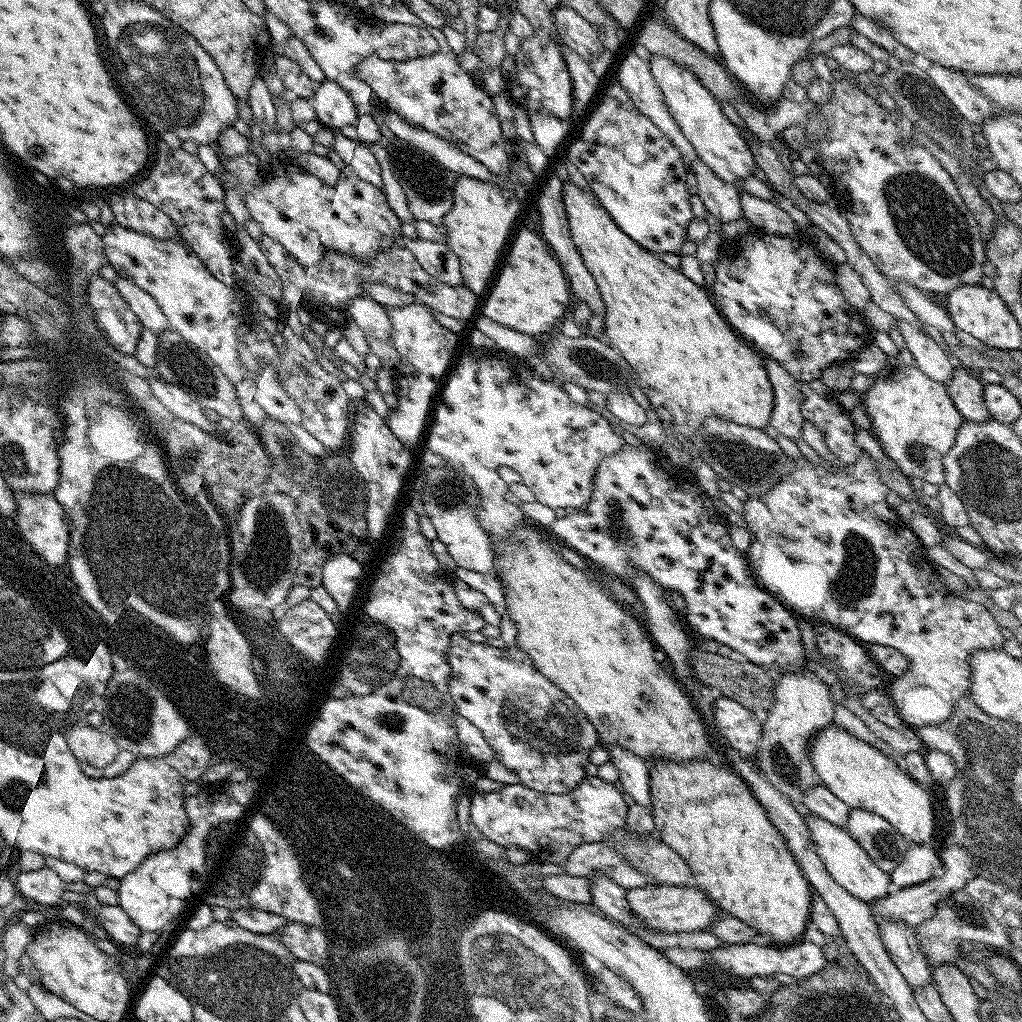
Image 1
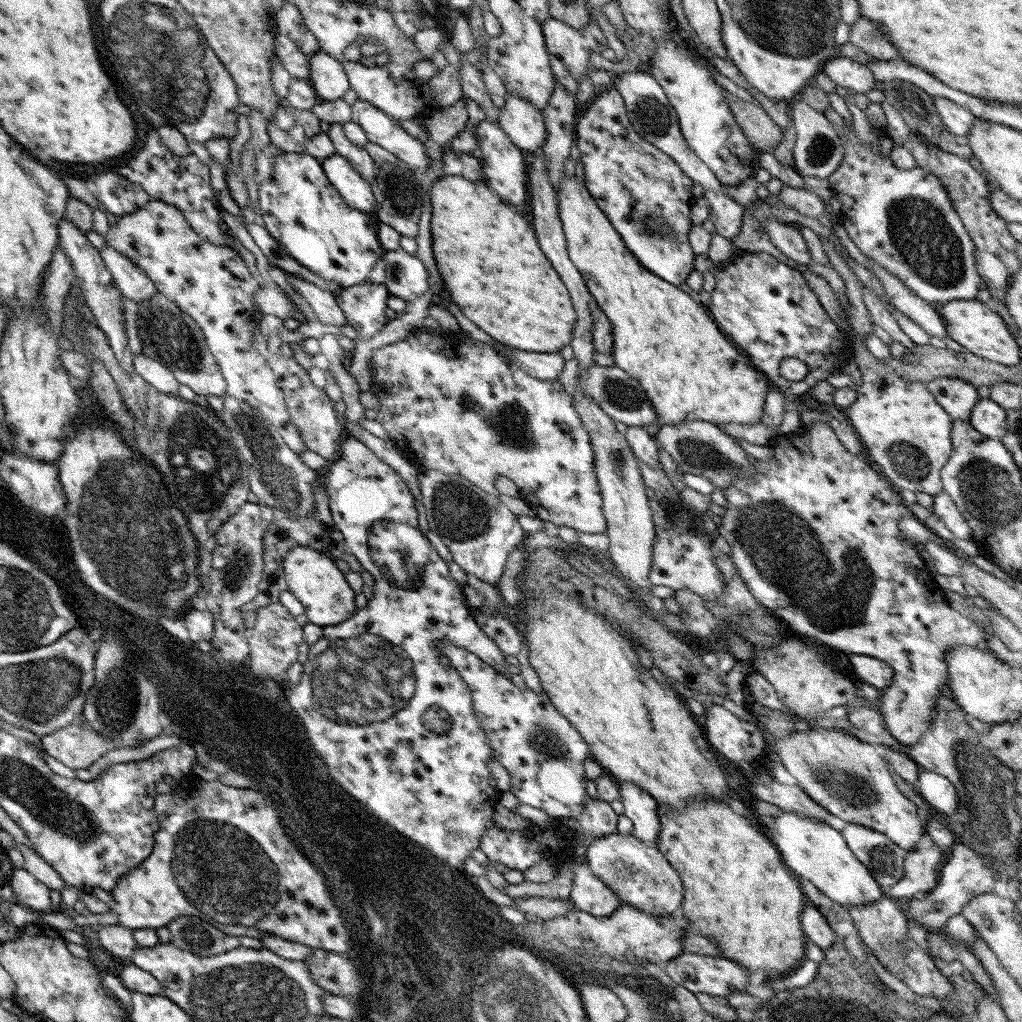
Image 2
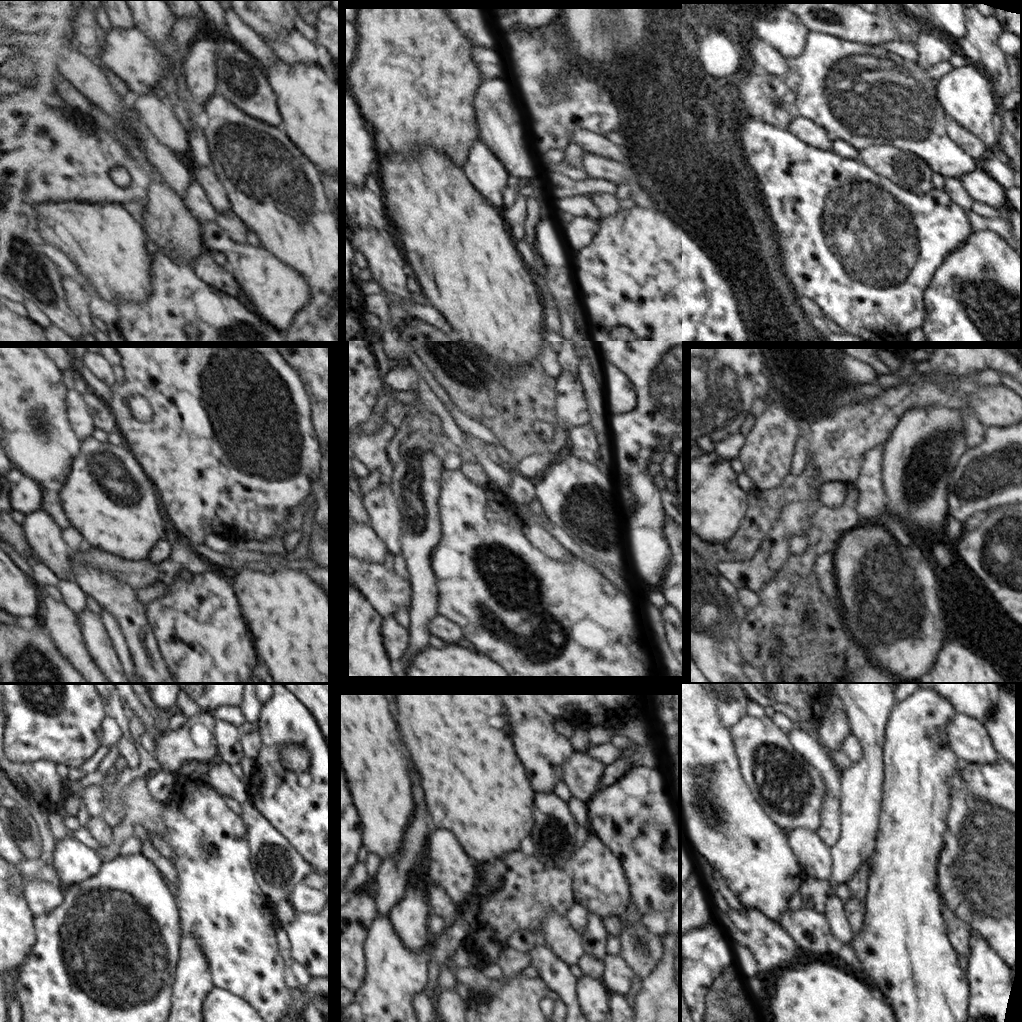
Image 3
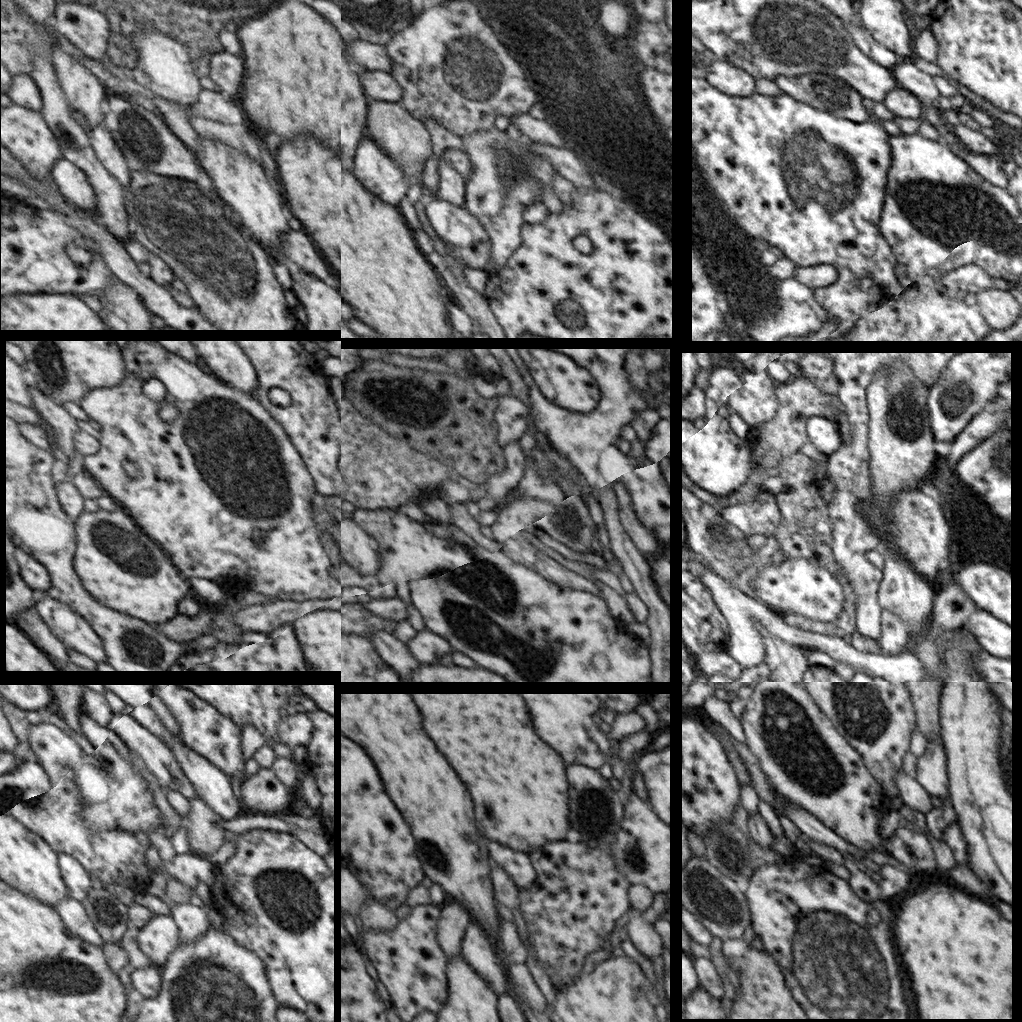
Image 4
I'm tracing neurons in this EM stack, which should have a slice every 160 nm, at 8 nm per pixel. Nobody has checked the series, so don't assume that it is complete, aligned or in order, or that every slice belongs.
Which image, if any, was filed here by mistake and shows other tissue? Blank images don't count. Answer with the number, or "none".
none

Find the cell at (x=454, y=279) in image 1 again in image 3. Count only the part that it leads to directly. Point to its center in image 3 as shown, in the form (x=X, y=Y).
(x=582, y=774)

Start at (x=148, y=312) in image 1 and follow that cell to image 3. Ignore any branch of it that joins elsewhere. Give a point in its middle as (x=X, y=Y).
(x=812, y=853)

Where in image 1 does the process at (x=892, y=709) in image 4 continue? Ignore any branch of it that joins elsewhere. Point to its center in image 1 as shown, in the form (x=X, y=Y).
(x=181, y=364)

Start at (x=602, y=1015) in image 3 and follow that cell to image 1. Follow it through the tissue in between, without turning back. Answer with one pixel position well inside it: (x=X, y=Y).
(x=334, y=107)

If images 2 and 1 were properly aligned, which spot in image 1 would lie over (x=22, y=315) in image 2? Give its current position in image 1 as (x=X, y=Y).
(x=21, y=331)

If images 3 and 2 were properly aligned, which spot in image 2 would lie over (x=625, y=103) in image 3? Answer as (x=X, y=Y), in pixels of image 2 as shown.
(x=492, y=949)

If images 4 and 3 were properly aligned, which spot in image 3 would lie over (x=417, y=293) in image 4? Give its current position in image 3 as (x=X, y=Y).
(x=504, y=283)

